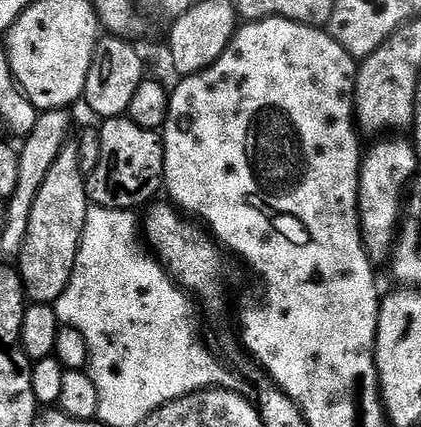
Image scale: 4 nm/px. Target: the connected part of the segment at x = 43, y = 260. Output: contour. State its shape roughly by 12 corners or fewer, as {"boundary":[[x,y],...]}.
{"boundary":[[78,140],[61,147],[17,258],[50,305],[77,263],[89,198]]}

